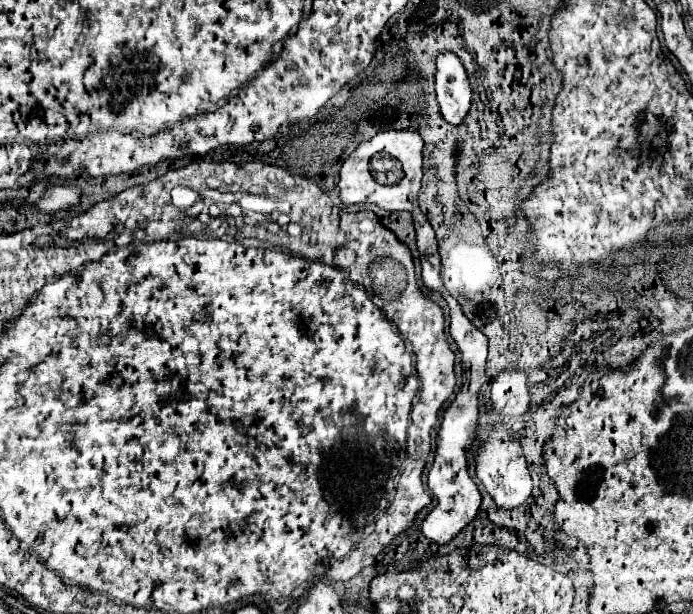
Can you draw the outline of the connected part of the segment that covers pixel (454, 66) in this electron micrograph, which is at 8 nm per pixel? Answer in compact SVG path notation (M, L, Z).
M444 52L438 56L436 72L436 94L446 122L458 126L470 110L470 82L466 70L456 54Z

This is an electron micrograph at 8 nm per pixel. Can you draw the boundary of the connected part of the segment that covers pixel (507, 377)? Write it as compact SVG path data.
M504 372L492 382L494 404L504 404L504 408L514 408L524 414L530 406L530 392L526 386L524 372Z

